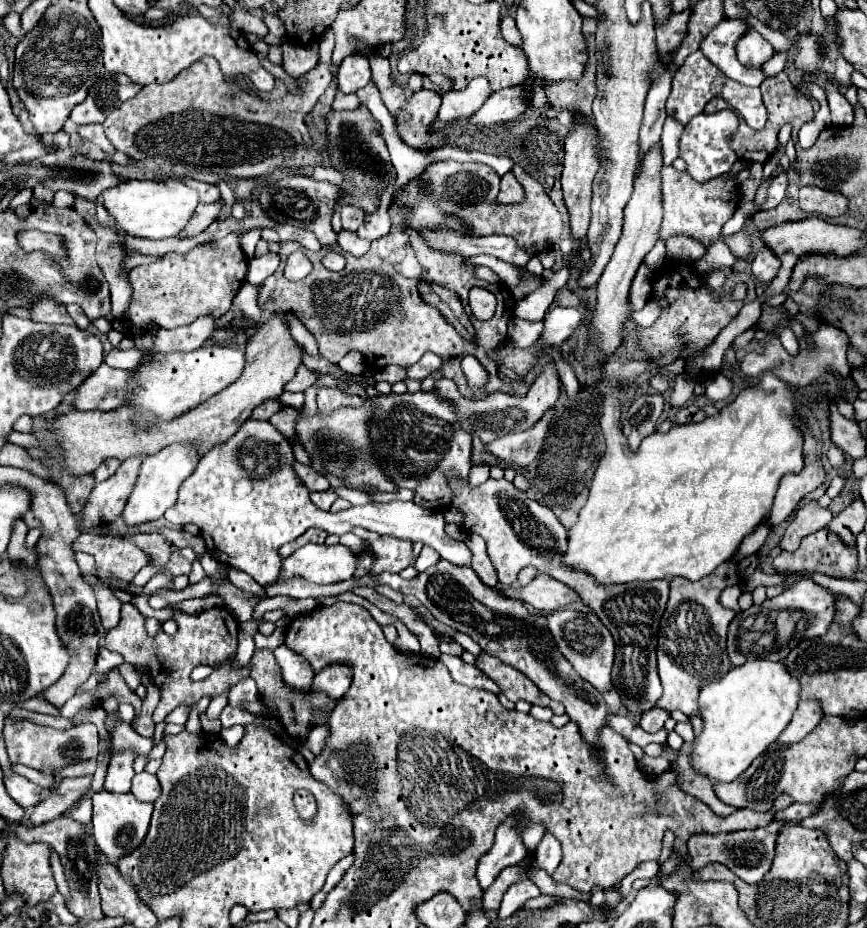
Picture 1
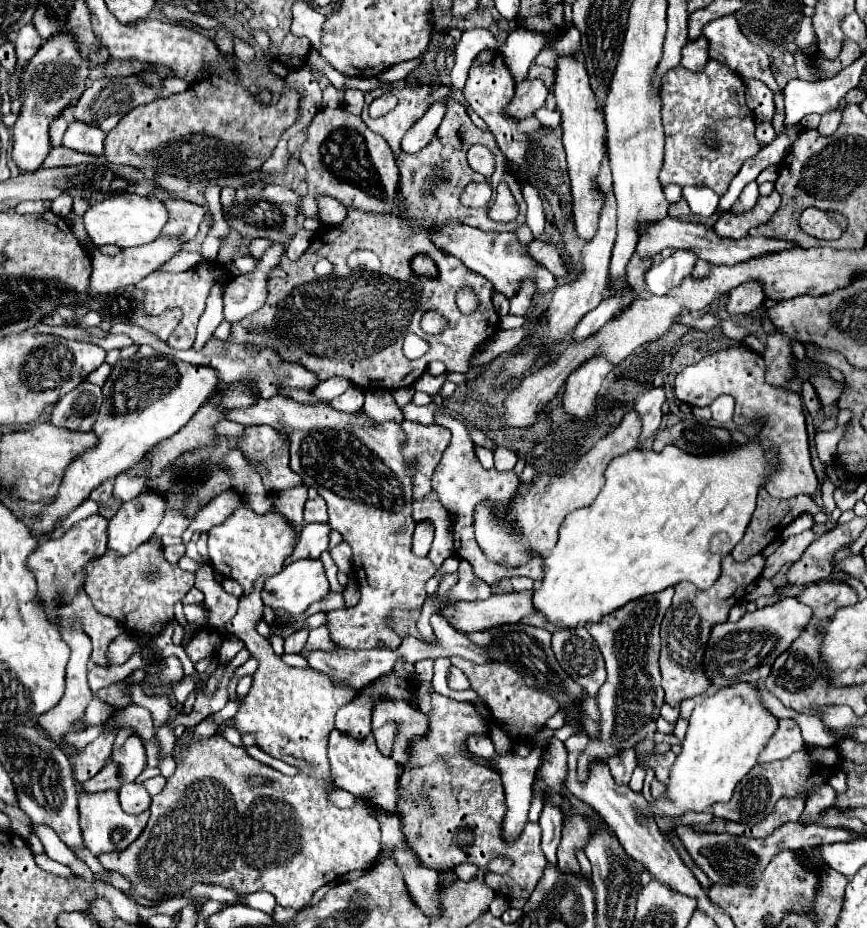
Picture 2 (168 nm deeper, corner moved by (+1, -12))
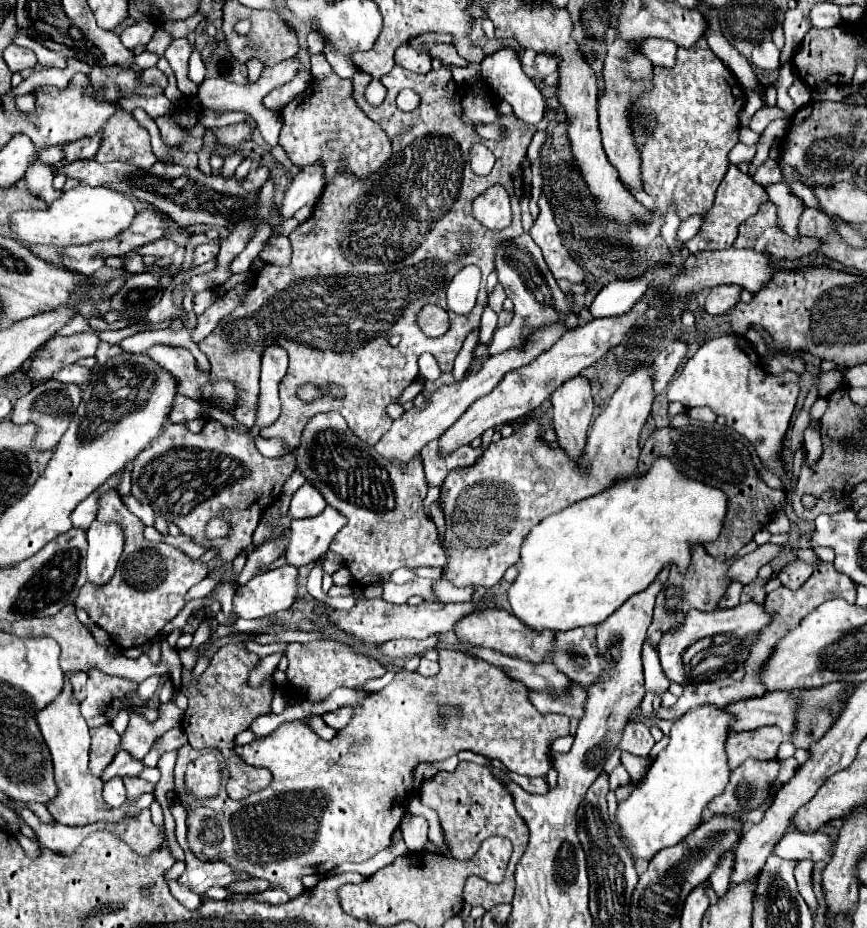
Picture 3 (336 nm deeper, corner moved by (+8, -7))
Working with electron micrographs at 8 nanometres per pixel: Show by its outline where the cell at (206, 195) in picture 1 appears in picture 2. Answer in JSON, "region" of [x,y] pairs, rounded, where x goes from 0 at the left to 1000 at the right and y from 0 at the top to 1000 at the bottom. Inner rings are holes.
{"region":[[[194,213],[189,222],[194,224],[196,235],[194,241],[189,244],[187,254],[208,254],[212,263],[219,261],[226,254],[231,239],[235,237],[235,224],[205,213]]]}

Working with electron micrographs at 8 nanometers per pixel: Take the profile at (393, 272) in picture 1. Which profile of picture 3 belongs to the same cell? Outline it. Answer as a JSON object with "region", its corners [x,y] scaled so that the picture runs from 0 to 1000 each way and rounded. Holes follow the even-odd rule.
{"region":[[[499,48],[497,61],[506,61],[506,64],[511,66],[511,72],[509,72],[506,77],[497,77],[497,79],[493,79],[493,81],[481,81],[481,79],[469,77],[469,74],[463,72],[463,70],[456,70],[449,81],[439,83],[439,89],[446,94],[446,105],[444,105],[444,109],[442,109],[437,115],[426,113],[426,111],[421,109],[421,105],[419,105],[419,98],[421,98],[421,94],[426,92],[428,83],[421,81],[421,79],[416,79],[416,77],[412,77],[412,79],[407,81],[407,107],[412,109],[412,113],[421,120],[421,124],[423,124],[426,128],[435,130],[435,133],[439,135],[439,139],[442,139],[449,148],[453,148],[453,167],[451,167],[449,176],[444,176],[444,180],[439,180],[439,184],[435,184],[435,189],[428,189],[428,191],[421,193],[421,195],[412,195],[412,193],[407,193],[405,189],[393,189],[393,193],[384,193],[384,197],[377,197],[377,199],[375,199],[375,206],[373,206],[373,210],[370,210],[370,214],[368,214],[368,219],[366,219],[363,225],[361,225],[361,232],[359,232],[354,238],[349,238],[345,245],[340,245],[338,251],[333,253],[333,260],[336,260],[336,266],[338,266],[336,286],[333,286],[333,288],[306,286],[306,290],[301,290],[299,296],[294,296],[292,309],[290,309],[290,314],[285,316],[283,327],[280,327],[278,331],[273,331],[262,344],[257,344],[257,346],[230,370],[230,376],[241,385],[241,391],[243,391],[243,395],[246,395],[246,400],[250,400],[250,404],[255,404],[255,408],[269,408],[269,411],[273,411],[273,415],[278,417],[278,434],[273,434],[273,443],[271,443],[269,447],[271,447],[271,452],[273,452],[276,456],[280,456],[283,460],[292,460],[292,449],[294,449],[294,443],[296,443],[301,383],[303,383],[306,374],[310,374],[310,372],[322,372],[322,374],[326,374],[326,376],[333,380],[333,398],[331,398],[331,404],[326,406],[326,411],[324,411],[324,415],[322,415],[324,447],[322,447],[322,452],[319,452],[315,458],[303,460],[303,462],[299,464],[299,469],[301,469],[303,473],[315,473],[315,471],[319,471],[319,473],[329,475],[333,482],[343,482],[343,477],[345,477],[345,473],[347,473],[347,464],[352,462],[352,456],[354,456],[361,447],[366,447],[366,445],[370,445],[370,443],[389,443],[389,445],[393,445],[393,447],[398,449],[398,454],[403,456],[403,460],[405,460],[405,464],[407,464],[409,469],[416,469],[416,473],[421,473],[426,480],[433,480],[433,477],[444,469],[444,464],[449,464],[449,460],[451,460],[451,456],[453,456],[453,454],[446,449],[444,439],[446,439],[449,434],[456,434],[458,428],[465,423],[465,419],[481,408],[481,387],[483,387],[486,380],[495,378],[495,380],[504,387],[504,391],[506,391],[506,395],[509,395],[511,402],[518,402],[518,400],[522,398],[522,389],[525,389],[527,380],[532,378],[532,372],[534,372],[536,363],[552,352],[555,337],[557,337],[557,333],[559,333],[559,329],[562,329],[559,305],[562,305],[562,296],[569,292],[571,266],[573,266],[573,262],[578,260],[578,253],[576,253],[576,251],[580,251],[580,258],[592,258],[592,255],[596,255],[596,253],[603,251],[601,225],[599,225],[599,214],[601,214],[601,210],[603,210],[601,171],[603,171],[606,165],[608,165],[608,158],[610,158],[610,154],[612,154],[612,148],[615,148],[617,139],[615,139],[612,135],[603,133],[601,128],[596,128],[594,124],[578,124],[578,122],[573,120],[571,102],[569,102],[569,100],[564,100],[564,107],[559,107],[559,105],[546,105],[541,92],[529,92],[525,105],[516,105],[516,100],[513,100],[511,94],[513,94],[516,87],[520,85],[518,70],[525,68],[525,70],[529,70],[529,72],[536,72],[536,70],[541,70],[541,66],[534,64],[522,48]],[[456,94],[460,94],[460,98],[463,98],[463,96],[469,96],[469,94],[476,96],[476,98],[486,105],[483,115],[481,115],[479,120],[465,122],[465,120],[458,115],[458,111],[456,111],[456,105],[458,105],[458,102],[456,102]],[[573,124],[578,126],[578,133],[580,133],[580,137],[582,137],[585,148],[582,148],[580,152],[557,152],[555,145],[548,141],[548,133],[562,133],[562,130],[566,133]],[[546,154],[557,154],[557,156],[562,156],[562,158],[569,163],[569,167],[571,167],[571,180],[569,180],[569,184],[566,184],[564,189],[559,189],[559,191],[548,189],[548,186],[543,184],[543,180],[541,180],[541,161],[543,161]],[[571,197],[578,197],[578,199],[582,199],[582,202],[587,204],[589,223],[592,223],[592,240],[589,240],[585,247],[578,247],[578,249],[566,249],[566,247],[562,247],[559,242],[550,240],[550,238],[546,236],[546,232],[543,232],[543,219],[546,219],[546,214],[548,214],[552,208],[557,208],[564,199],[571,199]],[[532,268],[539,268],[539,277],[527,277],[527,270],[532,270]],[[536,286],[550,286],[550,288],[557,292],[557,303],[555,303],[555,311],[552,311],[552,320],[550,320],[548,333],[546,333],[541,339],[527,339],[527,337],[520,335],[520,337],[518,337],[518,339],[520,339],[520,357],[516,357],[513,361],[509,361],[509,363],[504,363],[504,365],[497,365],[497,363],[488,361],[488,357],[486,357],[486,355],[481,352],[481,348],[479,348],[483,333],[486,333],[488,329],[493,329],[493,327],[502,327],[502,329],[506,329],[506,331],[516,331],[516,327],[513,327],[513,307],[516,307],[516,303],[518,303],[525,294],[529,294]],[[403,303],[407,303],[407,320],[382,320],[382,318],[403,318]],[[451,361],[460,361],[460,363],[463,363],[463,370],[460,370],[458,374],[451,374],[451,372],[449,372],[449,363],[451,363]],[[354,413],[359,413],[359,415],[363,415],[363,417],[370,417],[370,419],[382,417],[382,415],[393,417],[393,419],[398,419],[398,428],[396,428],[396,430],[389,430],[389,428],[384,428],[384,426],[373,426],[373,428],[361,430],[361,432],[347,432],[347,430],[343,428],[343,419],[345,419],[347,415],[354,415]]]}

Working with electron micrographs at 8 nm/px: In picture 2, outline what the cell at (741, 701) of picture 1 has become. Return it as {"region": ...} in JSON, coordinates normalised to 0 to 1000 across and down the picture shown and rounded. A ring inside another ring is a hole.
{"region":[[[854,735],[842,741],[817,746],[810,752],[812,754],[803,759],[794,776],[787,810],[773,825],[773,838],[766,858],[757,860],[745,871],[734,871],[738,888],[745,888],[745,881],[759,879],[780,884],[796,873],[814,875],[826,864],[840,864],[849,845],[874,821],[874,813],[881,808],[897,782],[897,774],[893,774],[888,765],[877,759],[874,744],[867,737]]]}

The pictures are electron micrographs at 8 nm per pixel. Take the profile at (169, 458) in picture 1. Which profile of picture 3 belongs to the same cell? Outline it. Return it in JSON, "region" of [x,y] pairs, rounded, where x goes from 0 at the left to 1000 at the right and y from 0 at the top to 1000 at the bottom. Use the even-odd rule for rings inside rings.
{"region":[[[107,561],[100,570],[100,624],[105,628],[121,628],[128,624],[135,605],[144,589],[144,577],[137,564]]]}

